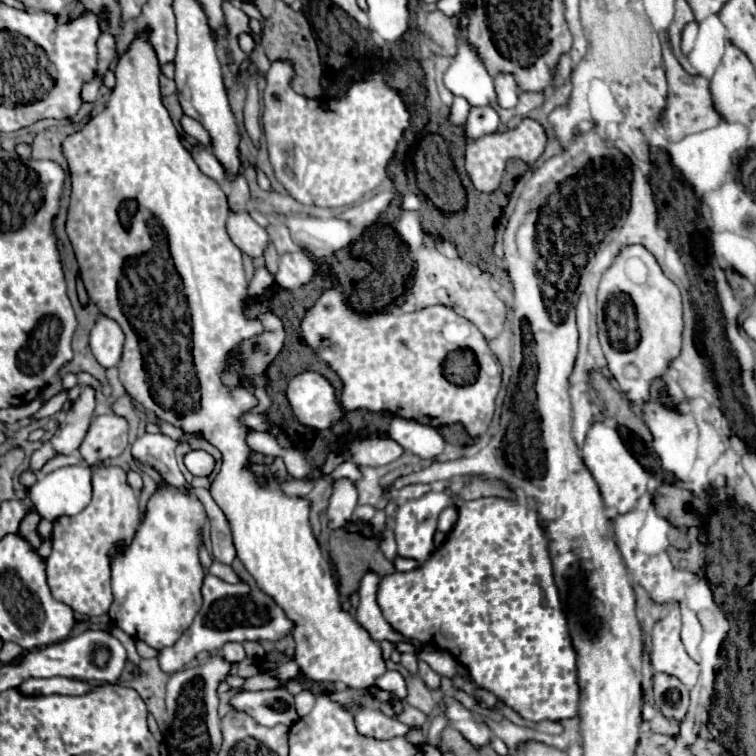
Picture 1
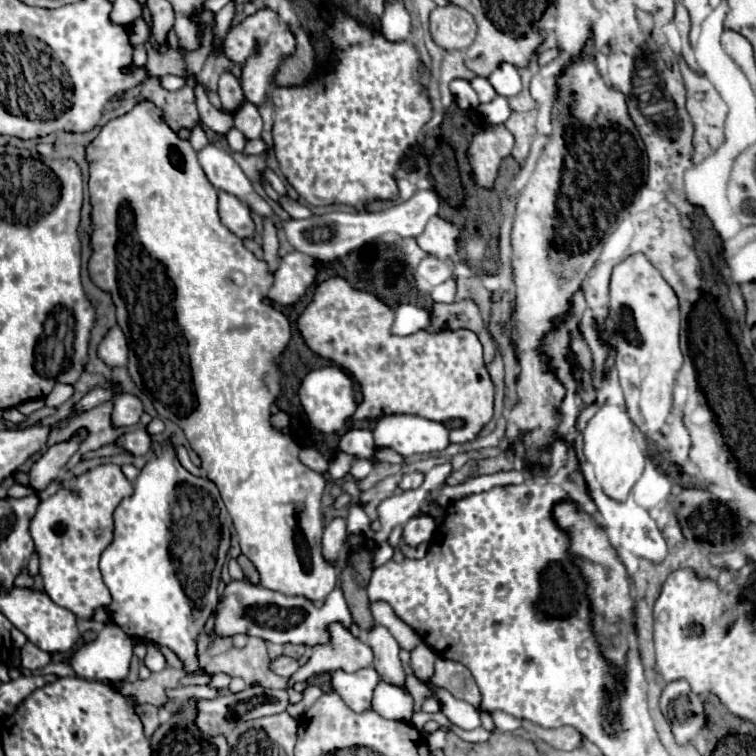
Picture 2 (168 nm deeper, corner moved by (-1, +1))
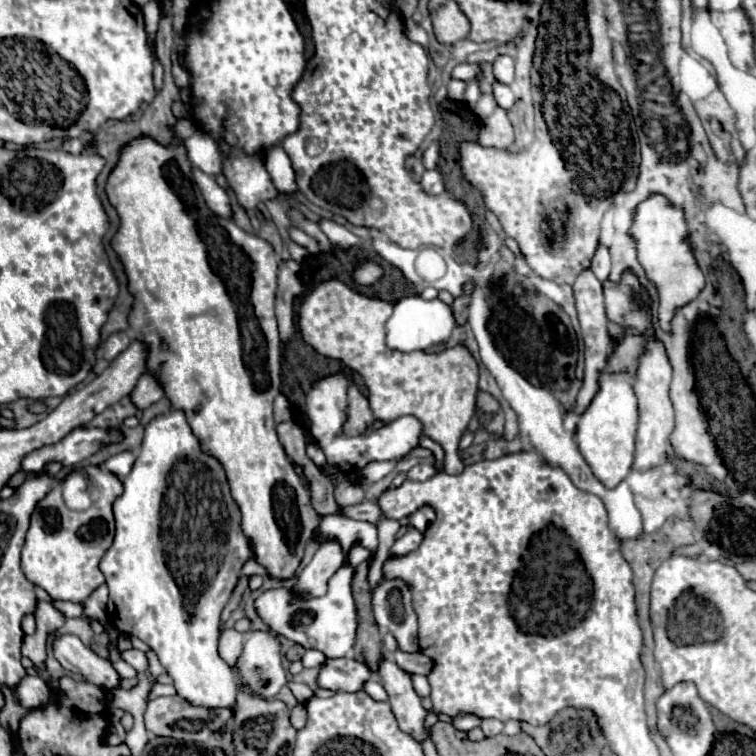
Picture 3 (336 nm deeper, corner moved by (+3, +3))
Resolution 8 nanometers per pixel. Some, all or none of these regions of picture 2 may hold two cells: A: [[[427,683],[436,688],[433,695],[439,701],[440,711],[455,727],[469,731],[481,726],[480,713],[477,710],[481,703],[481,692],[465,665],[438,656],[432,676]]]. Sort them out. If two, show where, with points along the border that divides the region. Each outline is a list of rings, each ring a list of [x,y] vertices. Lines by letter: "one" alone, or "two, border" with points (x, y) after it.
A: two, border (436, 688), (444, 688), (455, 697), (477, 708)

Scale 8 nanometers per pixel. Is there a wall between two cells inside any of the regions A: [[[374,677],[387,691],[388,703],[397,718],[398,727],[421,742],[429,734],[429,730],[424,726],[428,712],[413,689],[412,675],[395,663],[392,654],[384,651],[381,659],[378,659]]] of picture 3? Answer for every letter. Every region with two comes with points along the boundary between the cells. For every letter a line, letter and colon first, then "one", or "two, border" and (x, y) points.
A: one

